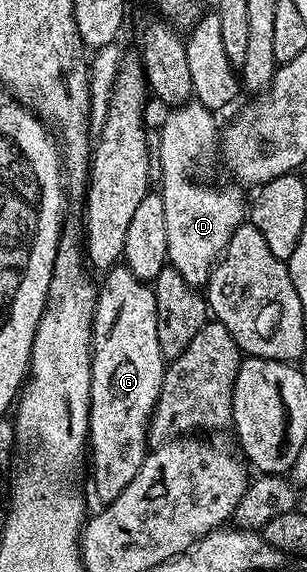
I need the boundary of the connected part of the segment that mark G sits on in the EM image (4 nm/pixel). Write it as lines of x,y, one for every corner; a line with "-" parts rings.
115,266
105,273
102,285
97,285
96,306
94,307
94,340
90,344
90,357
92,358
92,370
90,371
90,434
88,437
88,458
94,462
94,492
102,499
102,502
114,500
136,478
140,466
144,462
148,451
147,432
150,426
150,419
154,416
154,408
158,404
158,395
161,392
161,382
164,371
164,361
160,354
160,338
156,338
156,298
153,287
149,283
136,278
132,270
125,266

